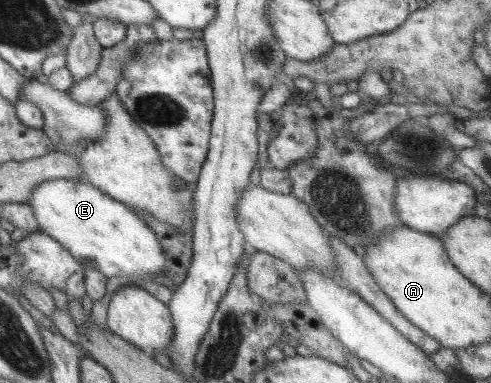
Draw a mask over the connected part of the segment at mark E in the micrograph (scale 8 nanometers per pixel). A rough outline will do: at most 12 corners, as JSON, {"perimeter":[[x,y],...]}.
{"perimeter":[[44,180],[39,231],[105,279],[159,277],[165,256],[127,205]]}

